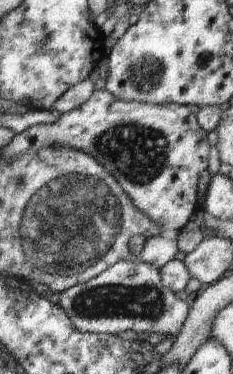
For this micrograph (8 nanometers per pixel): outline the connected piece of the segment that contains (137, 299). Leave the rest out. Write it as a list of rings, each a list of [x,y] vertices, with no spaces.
[[[141,260],[116,262],[89,281],[75,284],[56,295],[58,305],[69,316],[69,322],[75,330],[83,333],[118,335],[131,330],[141,337],[153,332],[174,339],[187,316],[187,304],[177,300],[177,296],[161,284],[159,269]]]

